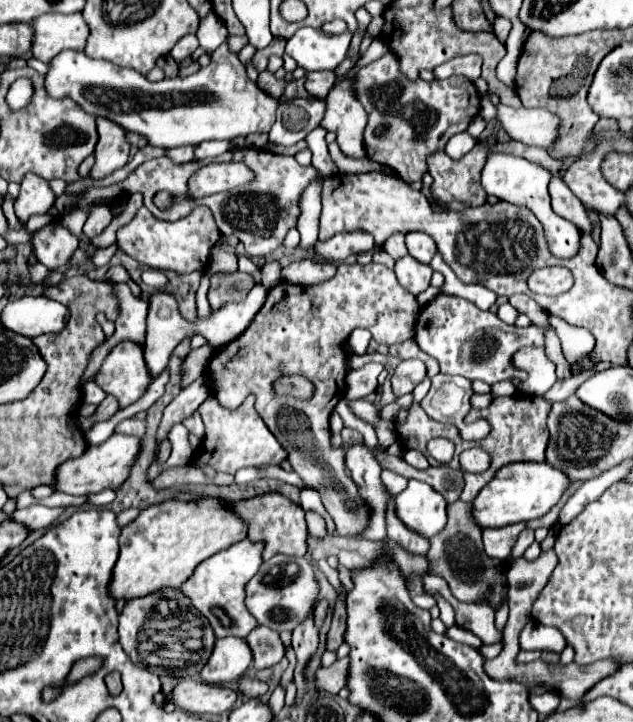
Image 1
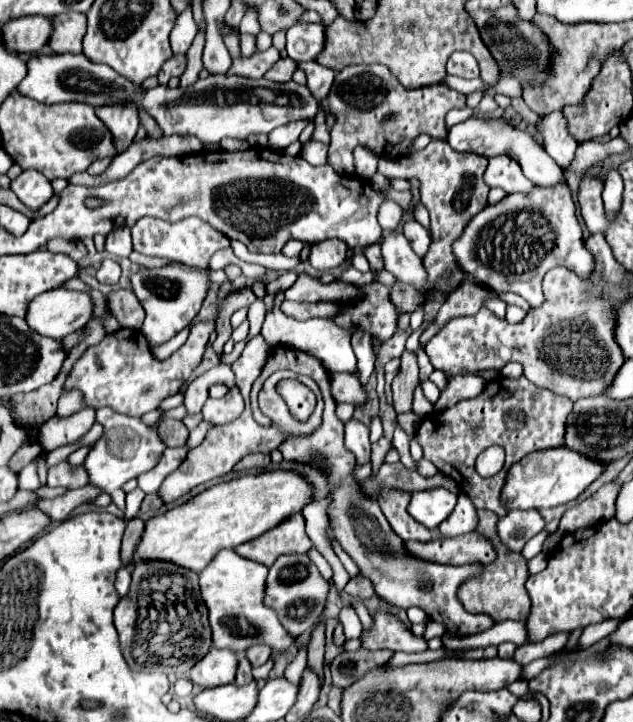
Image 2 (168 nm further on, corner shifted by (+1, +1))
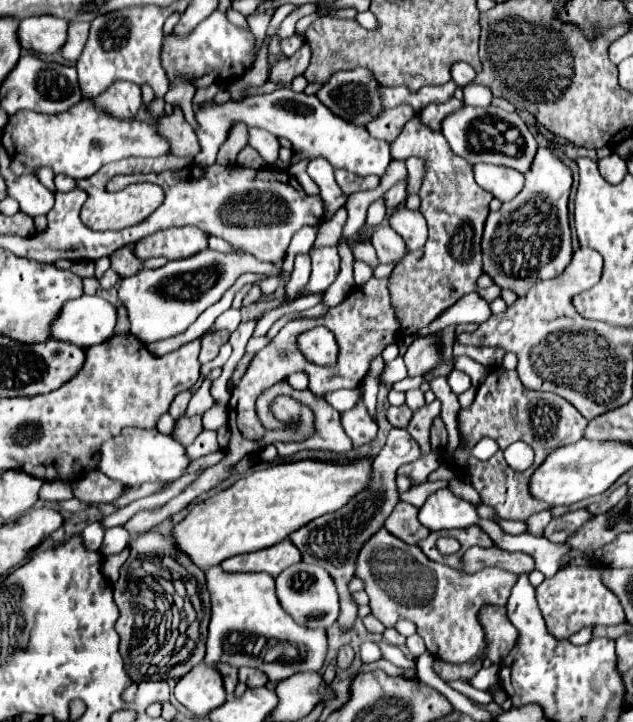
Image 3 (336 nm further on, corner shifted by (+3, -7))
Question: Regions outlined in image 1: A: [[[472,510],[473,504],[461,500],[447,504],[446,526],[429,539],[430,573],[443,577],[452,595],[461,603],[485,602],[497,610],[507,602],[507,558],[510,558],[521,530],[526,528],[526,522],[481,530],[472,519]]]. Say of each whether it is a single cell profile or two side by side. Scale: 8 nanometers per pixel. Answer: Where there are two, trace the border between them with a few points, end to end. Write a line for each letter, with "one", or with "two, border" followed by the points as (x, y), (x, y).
A: two, border (483, 530), (481, 532), (483, 550), (493, 558), (506, 561)

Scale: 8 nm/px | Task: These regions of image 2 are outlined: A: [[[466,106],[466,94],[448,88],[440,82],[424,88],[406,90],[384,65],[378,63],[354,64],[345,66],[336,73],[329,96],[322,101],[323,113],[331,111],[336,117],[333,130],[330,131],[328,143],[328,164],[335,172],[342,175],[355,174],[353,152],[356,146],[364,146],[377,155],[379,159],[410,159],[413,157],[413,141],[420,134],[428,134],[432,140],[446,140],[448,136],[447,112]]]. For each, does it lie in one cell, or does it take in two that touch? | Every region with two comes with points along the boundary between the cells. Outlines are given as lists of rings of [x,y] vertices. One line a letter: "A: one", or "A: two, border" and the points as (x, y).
A: one

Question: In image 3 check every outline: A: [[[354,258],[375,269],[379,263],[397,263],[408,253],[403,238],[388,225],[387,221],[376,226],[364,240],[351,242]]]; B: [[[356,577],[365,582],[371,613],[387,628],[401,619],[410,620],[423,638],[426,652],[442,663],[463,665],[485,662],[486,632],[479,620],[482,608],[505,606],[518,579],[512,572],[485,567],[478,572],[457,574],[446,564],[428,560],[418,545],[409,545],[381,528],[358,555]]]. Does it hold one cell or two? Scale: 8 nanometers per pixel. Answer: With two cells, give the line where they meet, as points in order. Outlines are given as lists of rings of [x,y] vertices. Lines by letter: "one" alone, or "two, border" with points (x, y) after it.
A: two, border (368, 237), (369, 243), (375, 250), (376, 258), (380, 262)
B: one

